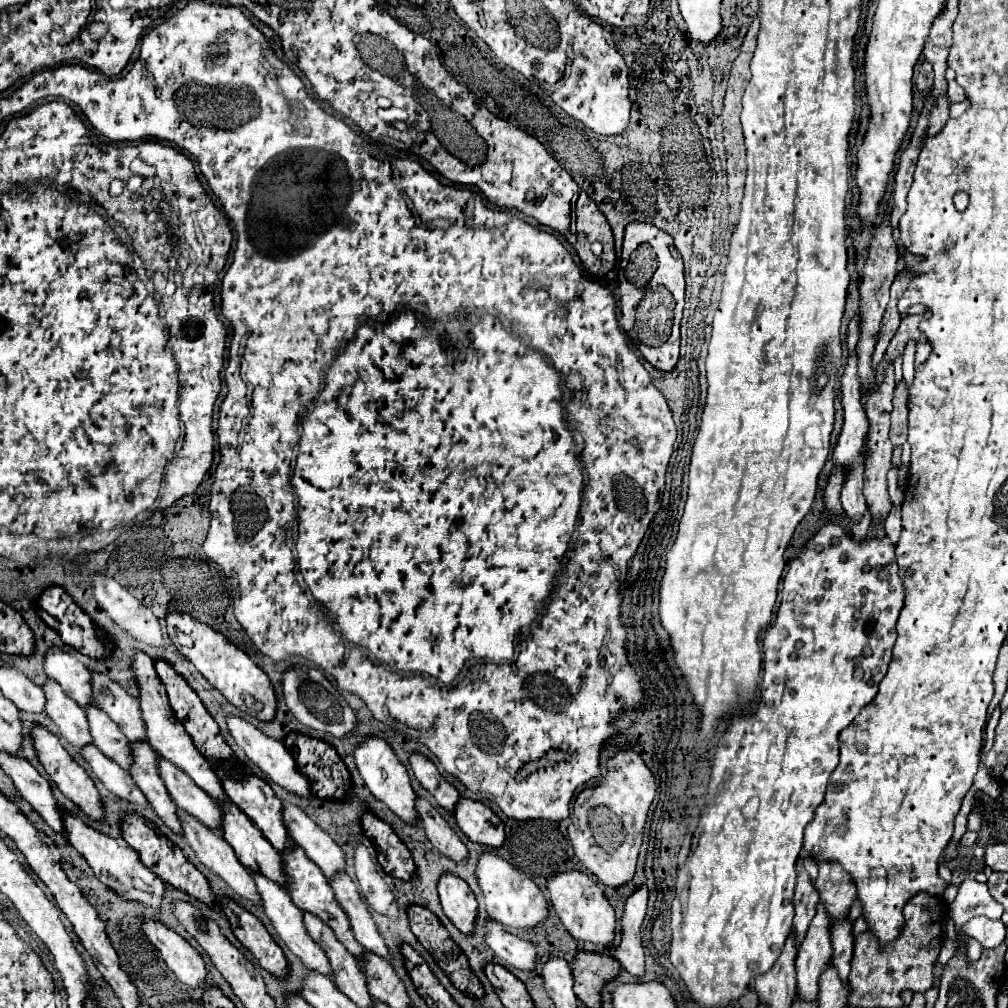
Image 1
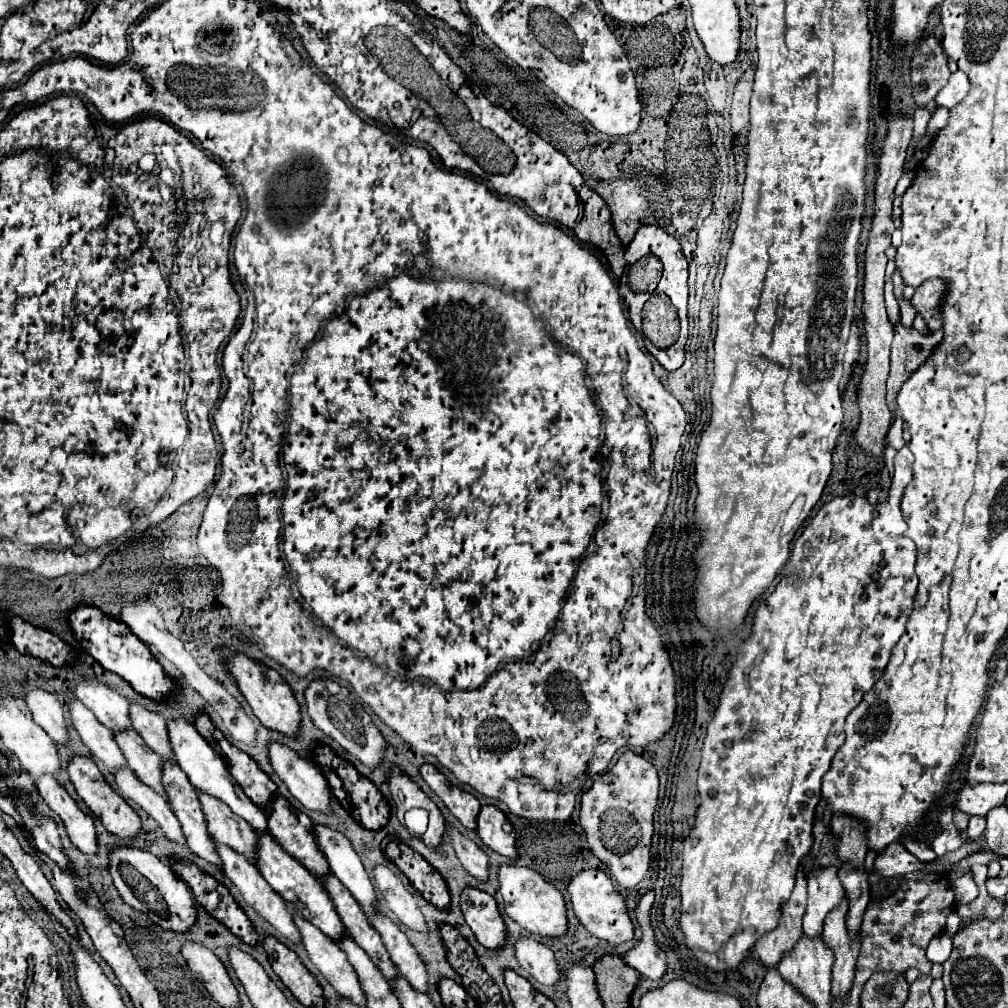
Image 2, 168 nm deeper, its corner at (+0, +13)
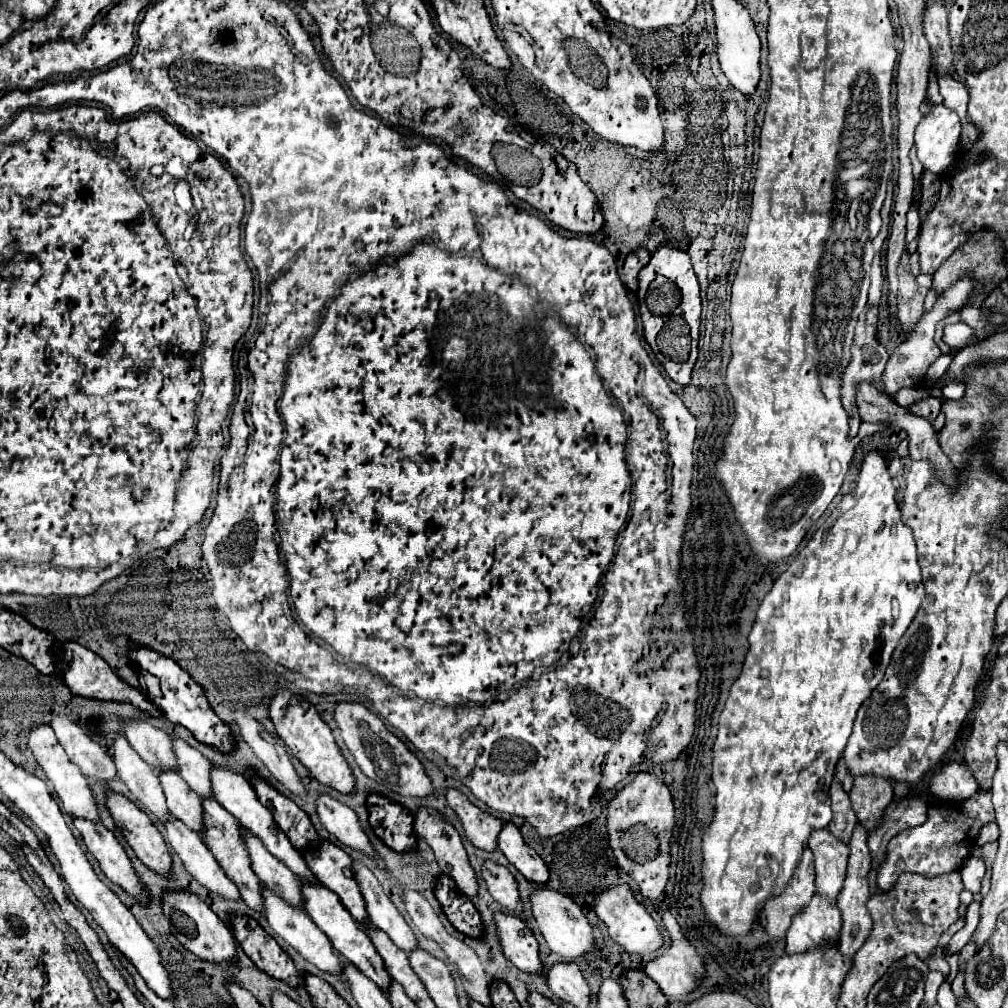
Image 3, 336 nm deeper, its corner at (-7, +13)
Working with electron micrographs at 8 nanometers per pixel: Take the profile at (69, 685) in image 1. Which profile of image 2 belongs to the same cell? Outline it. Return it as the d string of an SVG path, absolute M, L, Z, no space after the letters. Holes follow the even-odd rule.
M100 679L80 681L74 693L104 727L118 733L132 729L130 703L124 697L120 697L118 691L106 687Z

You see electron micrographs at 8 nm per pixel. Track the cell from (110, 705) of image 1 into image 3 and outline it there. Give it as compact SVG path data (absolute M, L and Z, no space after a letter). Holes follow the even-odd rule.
M171 739L173 753L177 759L179 775L187 781L187 785L201 797L211 797L211 783L209 783L209 759L201 755L195 747L191 747L183 739Z

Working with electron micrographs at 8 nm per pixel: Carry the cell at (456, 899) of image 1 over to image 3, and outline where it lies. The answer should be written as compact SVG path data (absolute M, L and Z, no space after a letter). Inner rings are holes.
M495 911L493 913L493 921L497 927L497 939L501 943L503 955L521 971L527 973L539 973L543 963L539 959L539 945L531 933L531 929L527 929L527 925L513 915Z

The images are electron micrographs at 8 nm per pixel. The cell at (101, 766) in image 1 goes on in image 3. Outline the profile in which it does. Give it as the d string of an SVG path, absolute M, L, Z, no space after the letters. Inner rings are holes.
M169 813L169 823L163 823L167 841L171 843L173 851L181 857L185 869L207 889L219 893L225 899L239 899L239 891L233 881L227 879L211 851L203 845L203 839L179 823L175 815Z

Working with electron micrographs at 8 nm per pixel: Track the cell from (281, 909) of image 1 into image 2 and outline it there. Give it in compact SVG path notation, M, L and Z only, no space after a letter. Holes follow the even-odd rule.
M290 905L290 909L294 915L294 923L302 931L304 949L308 951L310 961L318 967L318 971L328 979L328 983L342 997L350 999L358 1007L366 1007L366 995L362 991L358 975L356 975L354 967L350 965L346 953L334 941L326 939L326 935L322 935L318 931L318 927L314 927L306 919L302 919L302 915L296 913L294 905Z

